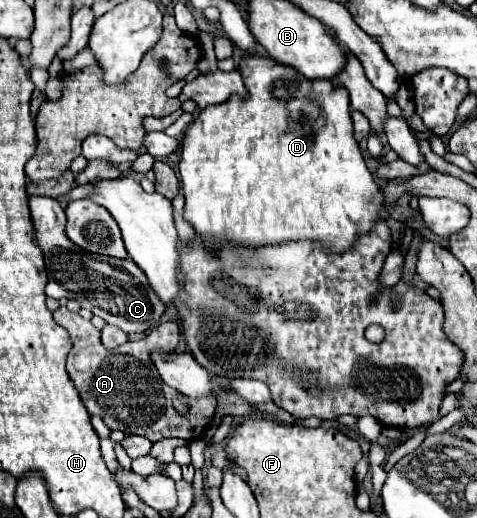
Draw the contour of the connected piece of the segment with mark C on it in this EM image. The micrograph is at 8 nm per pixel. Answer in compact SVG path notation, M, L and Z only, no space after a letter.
M31 196L31 218L33 218L33 238L41 248L47 264L49 284L45 294L51 298L75 298L81 308L89 310L93 316L103 318L107 324L115 324L125 332L147 332L155 328L165 312L163 302L157 298L147 282L147 276L133 260L113 260L107 256L85 252L75 246L65 234L65 210L53 198Z

